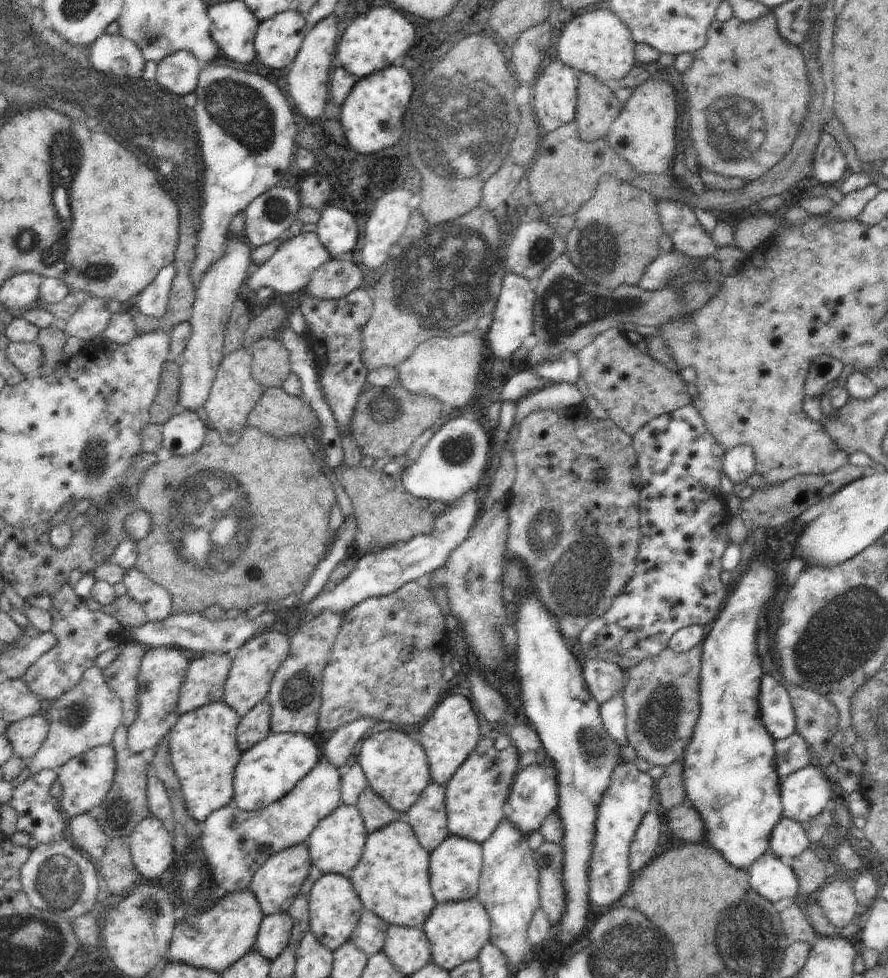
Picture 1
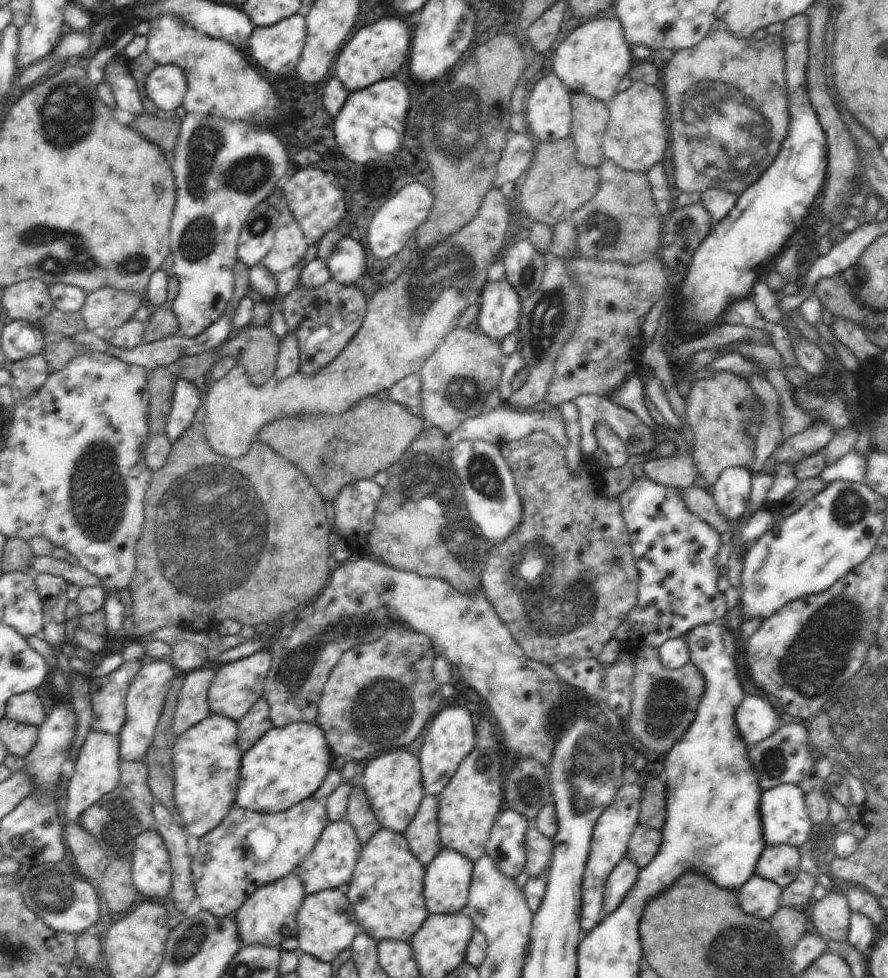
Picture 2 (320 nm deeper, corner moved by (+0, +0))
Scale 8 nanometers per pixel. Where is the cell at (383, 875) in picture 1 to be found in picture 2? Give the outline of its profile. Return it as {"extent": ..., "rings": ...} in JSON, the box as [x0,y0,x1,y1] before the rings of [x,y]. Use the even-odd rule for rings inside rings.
{"extent":[344,828,429,943],"rings":[[[380,828],[362,847],[348,887],[344,889],[360,929],[379,941],[409,943],[429,917],[423,897],[425,866],[412,854],[403,834]]]}

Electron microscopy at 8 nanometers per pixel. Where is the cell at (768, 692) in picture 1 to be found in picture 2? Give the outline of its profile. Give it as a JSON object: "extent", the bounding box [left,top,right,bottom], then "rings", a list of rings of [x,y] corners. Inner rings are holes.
{"extent":[735,695,780,748],"rings":[[[746,695],[737,706],[735,723],[745,745],[752,748],[778,730],[780,717],[768,701]]]}

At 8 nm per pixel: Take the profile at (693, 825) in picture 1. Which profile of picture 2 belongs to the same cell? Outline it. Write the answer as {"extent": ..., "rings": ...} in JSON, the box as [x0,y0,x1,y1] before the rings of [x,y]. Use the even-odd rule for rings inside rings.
{"extent":[626,825,662,868],"rings":[[[638,825],[634,833],[632,833],[626,856],[635,862],[636,866],[644,868],[650,864],[650,861],[658,854],[662,842],[662,831],[652,830]]]}

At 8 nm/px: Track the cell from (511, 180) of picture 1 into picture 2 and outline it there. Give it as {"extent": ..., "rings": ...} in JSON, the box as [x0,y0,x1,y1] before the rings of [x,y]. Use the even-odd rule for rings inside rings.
{"extent":[493,132,535,188],"rings":[[[511,132],[502,146],[501,157],[493,180],[494,188],[501,188],[506,182],[516,182],[528,170],[534,158],[535,148],[528,133]]]}

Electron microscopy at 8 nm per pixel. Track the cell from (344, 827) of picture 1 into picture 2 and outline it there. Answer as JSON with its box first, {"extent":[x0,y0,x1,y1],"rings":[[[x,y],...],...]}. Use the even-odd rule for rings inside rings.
{"extent":[293,821,362,896],"rings":[[[348,821],[329,822],[320,833],[320,838],[310,854],[307,854],[304,862],[293,870],[304,884],[305,896],[315,895],[328,889],[340,890],[348,887],[362,847],[355,830]]]}

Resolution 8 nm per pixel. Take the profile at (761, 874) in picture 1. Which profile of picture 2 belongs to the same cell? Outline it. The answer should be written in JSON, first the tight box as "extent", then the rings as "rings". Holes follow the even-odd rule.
{"extent":[738,874,783,921],"rings":[[[754,874],[738,891],[740,908],[747,915],[769,921],[781,907],[779,902],[783,890],[778,883]]]}

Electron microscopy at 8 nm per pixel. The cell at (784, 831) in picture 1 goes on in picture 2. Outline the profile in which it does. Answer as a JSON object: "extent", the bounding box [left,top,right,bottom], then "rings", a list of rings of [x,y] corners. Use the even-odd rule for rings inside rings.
{"extent":[755,845,800,889],"rings":[[[778,845],[766,847],[755,866],[755,874],[763,879],[778,883],[785,889],[798,876],[800,853],[796,847]]]}

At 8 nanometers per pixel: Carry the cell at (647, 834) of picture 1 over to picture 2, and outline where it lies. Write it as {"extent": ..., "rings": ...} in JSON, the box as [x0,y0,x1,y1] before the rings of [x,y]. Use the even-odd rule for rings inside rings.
{"extent":[601,855,641,920],"rings":[[[626,855],[618,862],[605,882],[601,920],[609,917],[622,904],[624,897],[634,886],[640,871],[641,868],[636,866],[635,862]]]}

